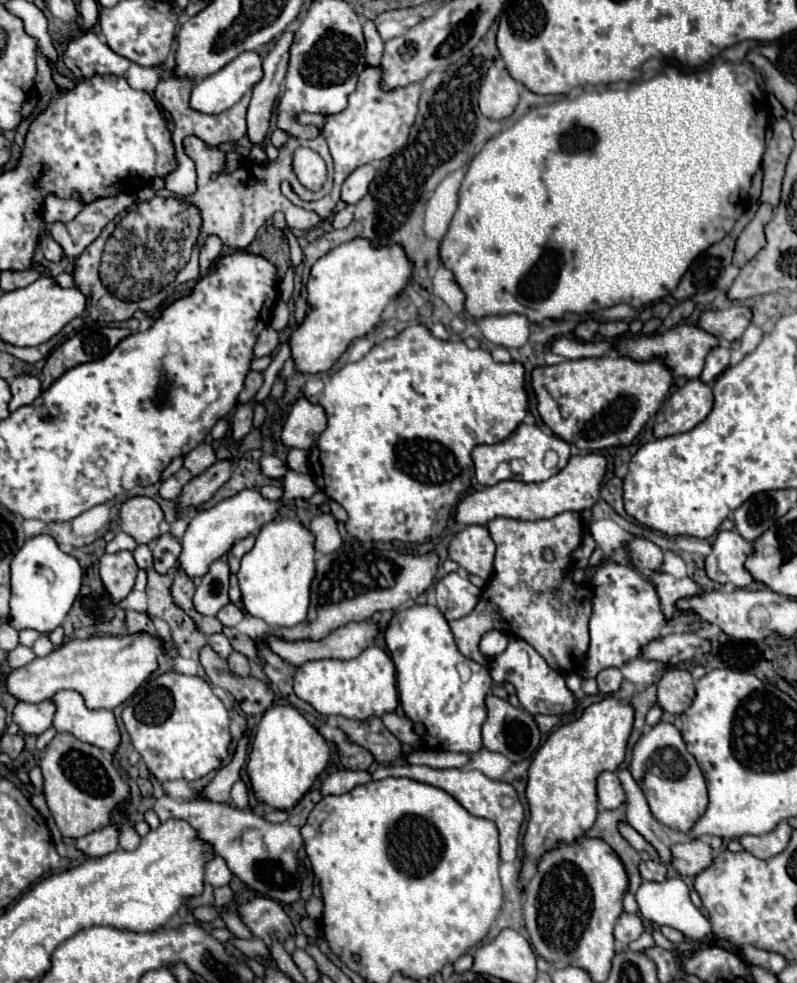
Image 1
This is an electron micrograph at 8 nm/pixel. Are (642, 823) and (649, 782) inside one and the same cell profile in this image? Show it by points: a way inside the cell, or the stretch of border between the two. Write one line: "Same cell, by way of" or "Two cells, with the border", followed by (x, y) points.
Two cells, with the border (629, 769), (648, 801), (652, 816), (669, 831)

